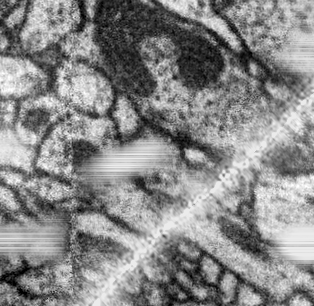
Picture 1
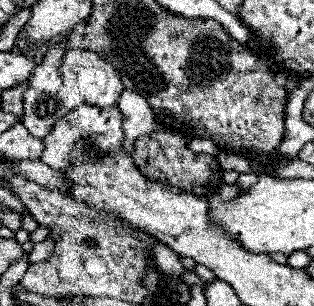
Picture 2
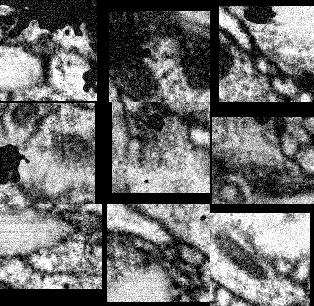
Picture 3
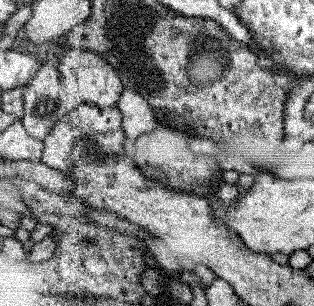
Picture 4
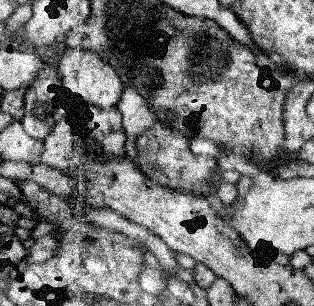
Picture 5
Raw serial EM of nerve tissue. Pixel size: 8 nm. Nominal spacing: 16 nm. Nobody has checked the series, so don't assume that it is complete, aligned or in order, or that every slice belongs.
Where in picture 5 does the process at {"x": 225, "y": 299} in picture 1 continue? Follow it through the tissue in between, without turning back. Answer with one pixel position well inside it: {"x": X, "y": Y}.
{"x": 220, "y": 297}

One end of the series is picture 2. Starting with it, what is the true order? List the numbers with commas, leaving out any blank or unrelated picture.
2, 4, 5, 1, 3

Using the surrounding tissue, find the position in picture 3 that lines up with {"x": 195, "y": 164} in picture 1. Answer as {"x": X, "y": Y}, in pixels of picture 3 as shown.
{"x": 200, "y": 144}

